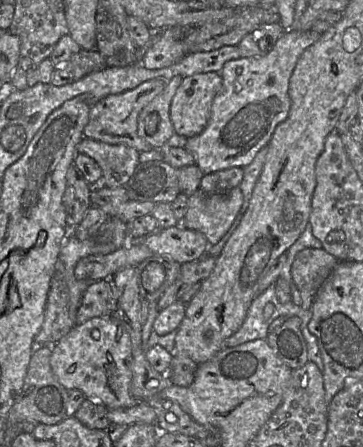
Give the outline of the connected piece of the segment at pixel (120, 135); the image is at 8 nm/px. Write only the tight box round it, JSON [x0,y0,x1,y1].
[83,79,168,152]

